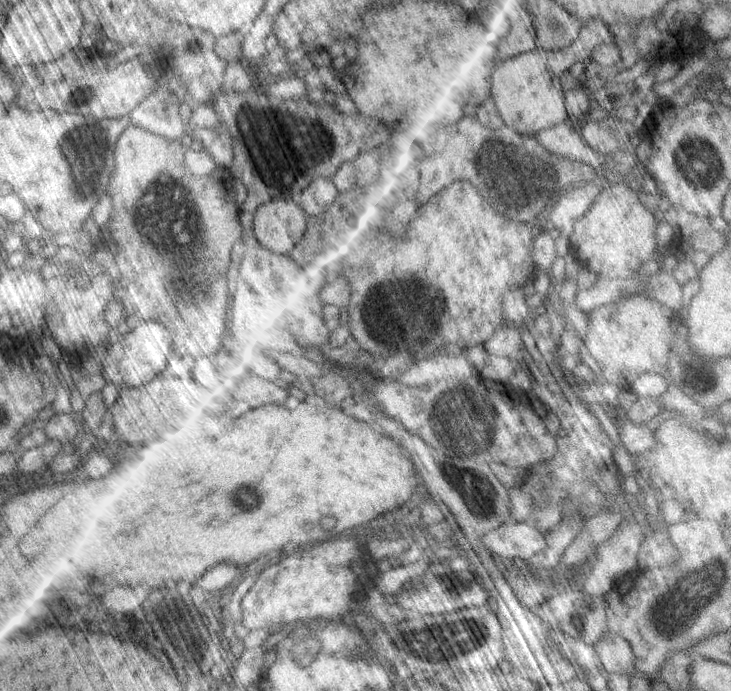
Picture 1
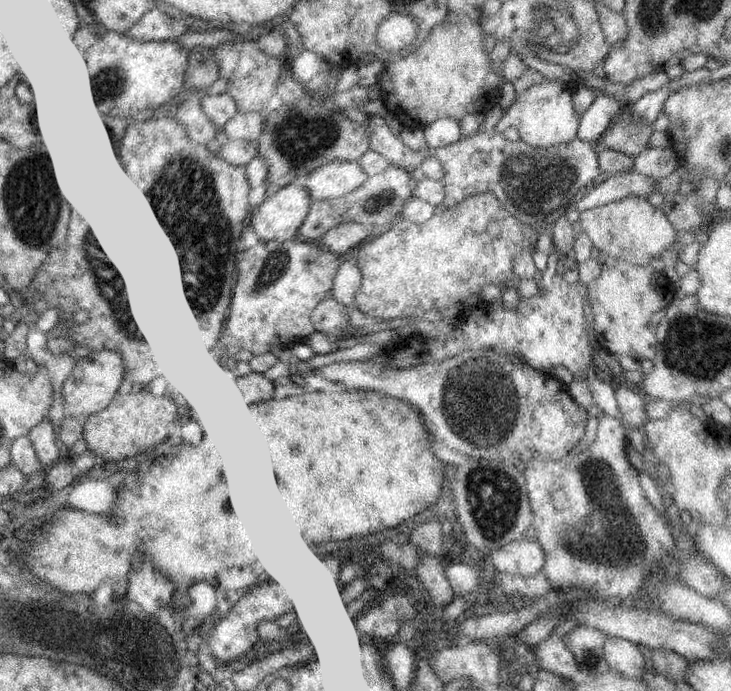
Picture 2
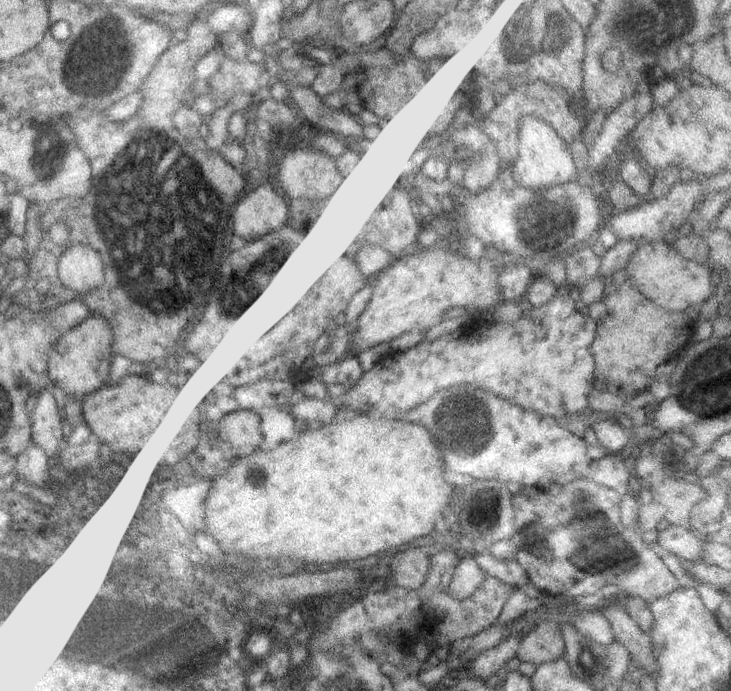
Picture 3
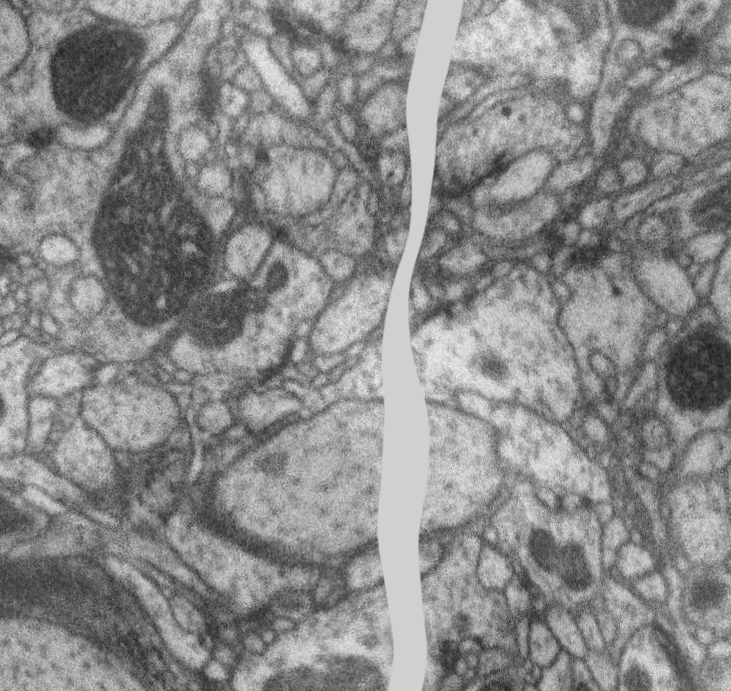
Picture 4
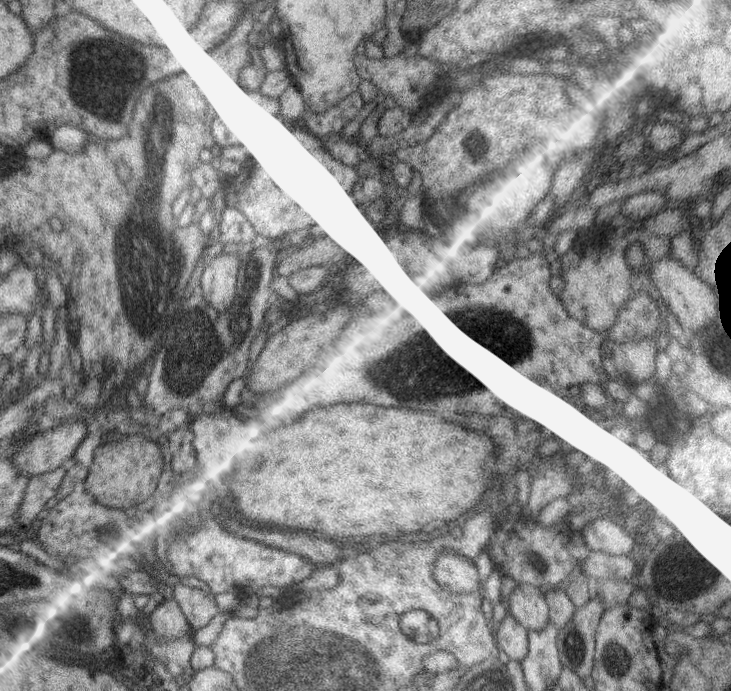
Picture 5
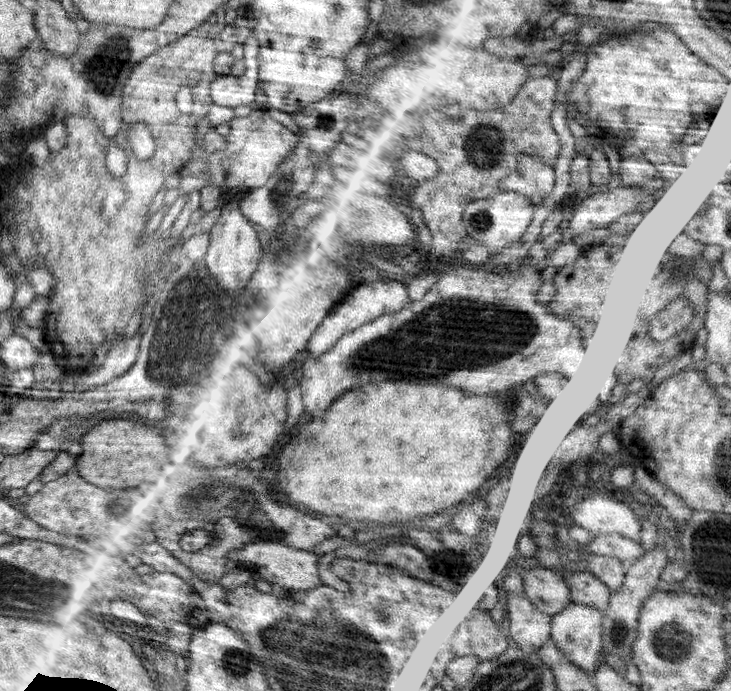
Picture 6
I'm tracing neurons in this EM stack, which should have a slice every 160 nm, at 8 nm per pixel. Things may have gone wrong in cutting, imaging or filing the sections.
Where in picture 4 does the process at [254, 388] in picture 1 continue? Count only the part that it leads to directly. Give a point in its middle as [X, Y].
[215, 416]

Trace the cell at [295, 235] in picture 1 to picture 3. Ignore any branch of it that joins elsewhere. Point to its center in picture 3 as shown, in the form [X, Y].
[265, 210]

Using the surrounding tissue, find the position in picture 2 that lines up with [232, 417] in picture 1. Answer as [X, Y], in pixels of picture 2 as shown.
[195, 427]

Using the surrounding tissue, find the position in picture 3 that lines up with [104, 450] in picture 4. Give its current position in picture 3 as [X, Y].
[104, 461]

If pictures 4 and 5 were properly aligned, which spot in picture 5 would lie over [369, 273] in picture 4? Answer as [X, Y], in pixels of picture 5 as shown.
[348, 287]

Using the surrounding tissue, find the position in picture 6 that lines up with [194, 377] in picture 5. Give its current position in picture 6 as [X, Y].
[202, 359]

